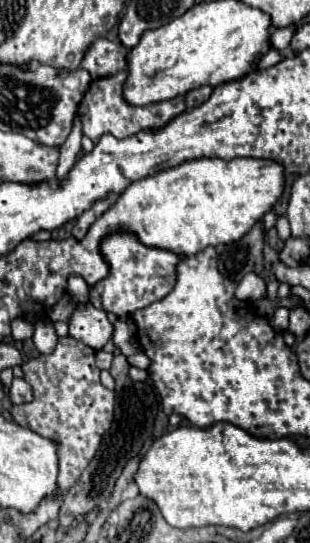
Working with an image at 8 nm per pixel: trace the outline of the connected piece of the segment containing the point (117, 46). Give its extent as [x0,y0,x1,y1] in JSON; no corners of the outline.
[80,38,128,80]

